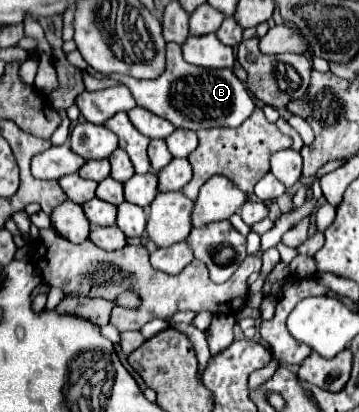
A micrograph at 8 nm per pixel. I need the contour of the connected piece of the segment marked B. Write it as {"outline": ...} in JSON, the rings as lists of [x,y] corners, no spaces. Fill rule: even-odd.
{"outline":[[[176,43],[166,47],[168,69],[158,79],[134,79],[130,75],[112,75],[112,79],[126,85],[136,103],[146,111],[168,119],[174,127],[182,129],[204,129],[204,127],[238,127],[252,111],[254,99],[248,95],[244,83],[232,73],[232,69],[206,69],[184,61],[182,49]]]}

